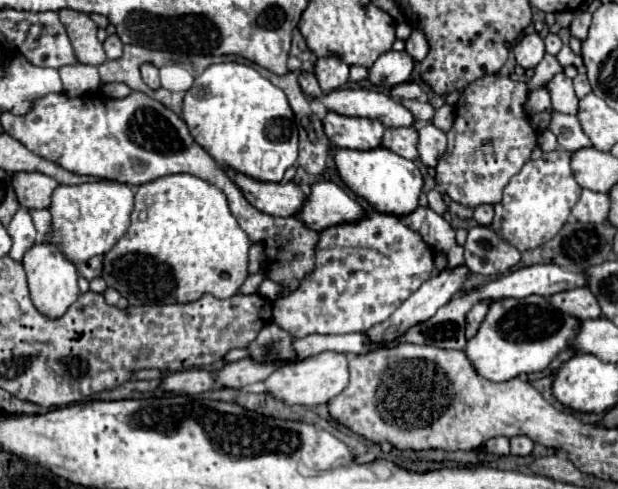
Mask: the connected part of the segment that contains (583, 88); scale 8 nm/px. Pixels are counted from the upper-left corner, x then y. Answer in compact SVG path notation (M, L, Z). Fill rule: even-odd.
M577 75L575 79L573 79L573 85L575 85L575 93L577 93L577 97L581 99L581 97L585 97L587 93L591 93L591 85L589 85L589 81L587 81L587 75Z

